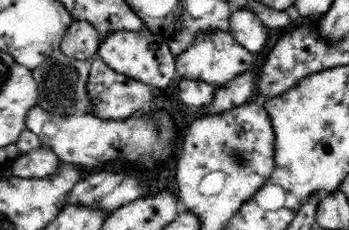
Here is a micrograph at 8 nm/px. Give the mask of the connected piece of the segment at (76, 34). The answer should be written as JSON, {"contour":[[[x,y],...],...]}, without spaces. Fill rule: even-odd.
{"contour":[[[85,19],[73,20],[58,50],[78,61],[86,61],[97,53],[101,41],[98,30]]]}

